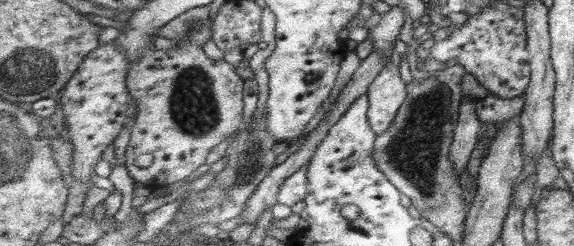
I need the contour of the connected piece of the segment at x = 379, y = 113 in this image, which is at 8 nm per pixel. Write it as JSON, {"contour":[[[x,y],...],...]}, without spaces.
{"contour":[[[394,62],[388,63],[370,85],[367,115],[377,135],[392,126],[400,107],[409,99],[408,85]]]}

